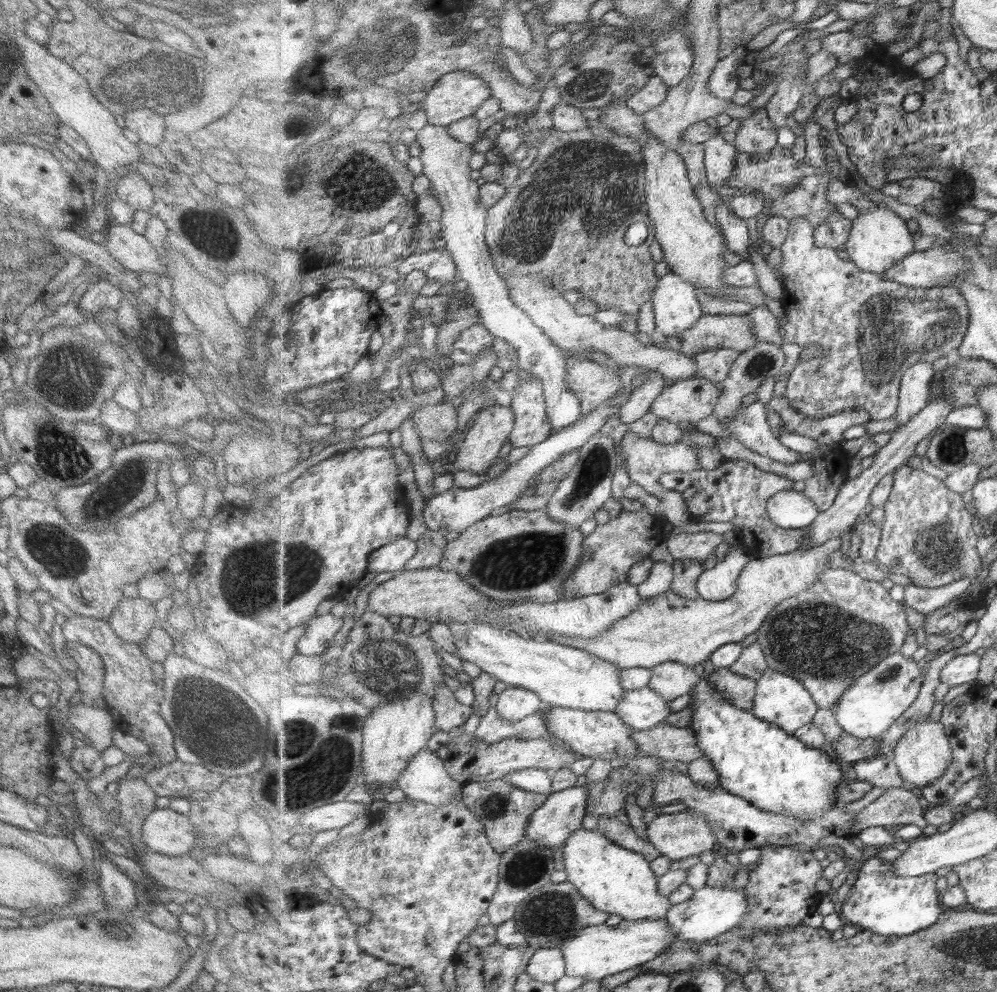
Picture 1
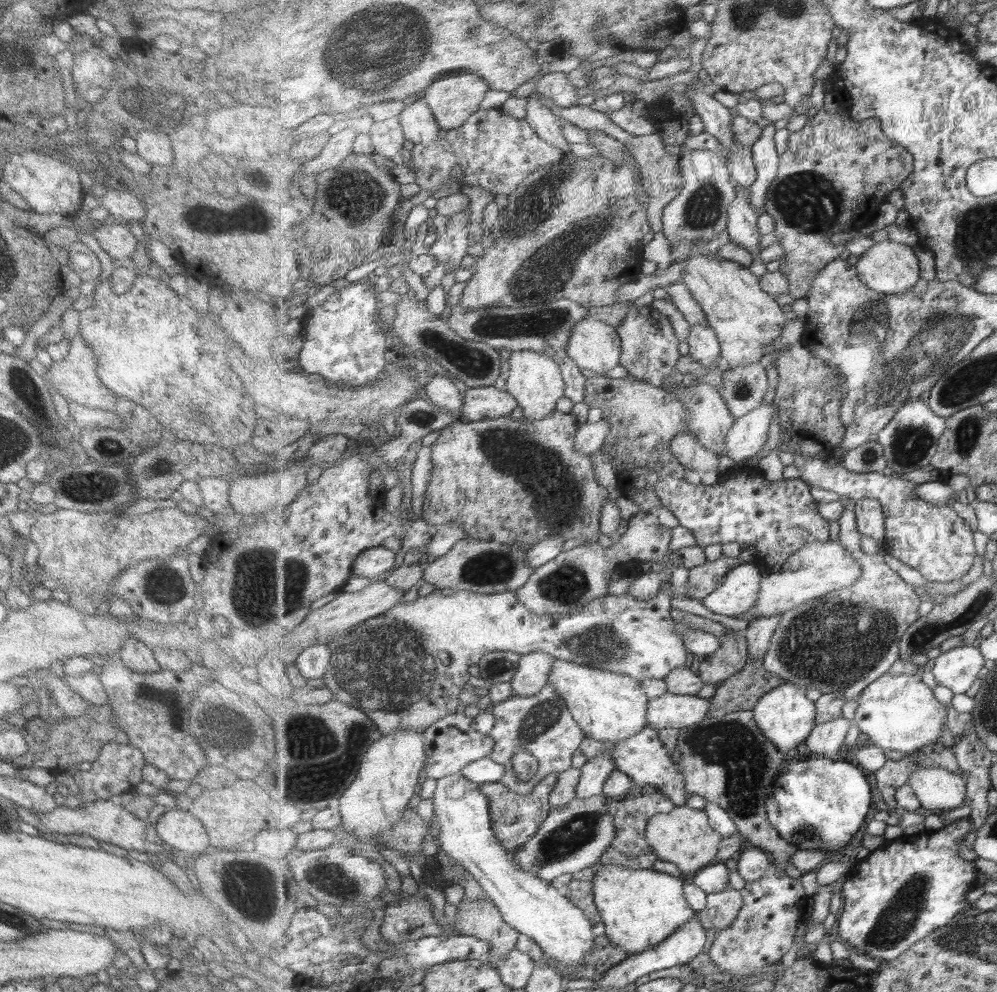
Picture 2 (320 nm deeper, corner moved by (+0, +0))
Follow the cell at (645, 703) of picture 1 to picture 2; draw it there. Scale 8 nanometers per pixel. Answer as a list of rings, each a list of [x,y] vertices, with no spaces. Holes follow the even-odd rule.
[[[672,694],[651,698],[648,708],[650,726],[683,729],[703,722],[709,714],[711,701],[699,696]]]

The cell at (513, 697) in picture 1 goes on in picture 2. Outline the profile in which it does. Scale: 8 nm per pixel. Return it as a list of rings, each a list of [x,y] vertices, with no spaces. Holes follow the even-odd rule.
[[[532,652],[523,655],[518,662],[517,675],[513,677],[513,694],[517,696],[537,696],[549,683],[549,675],[556,663],[551,653]]]

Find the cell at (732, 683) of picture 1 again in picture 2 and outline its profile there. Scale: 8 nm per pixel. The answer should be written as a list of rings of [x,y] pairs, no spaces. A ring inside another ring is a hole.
[[[743,632],[725,635],[720,641],[721,648],[700,662],[698,674],[705,684],[723,684],[749,662],[748,640]]]

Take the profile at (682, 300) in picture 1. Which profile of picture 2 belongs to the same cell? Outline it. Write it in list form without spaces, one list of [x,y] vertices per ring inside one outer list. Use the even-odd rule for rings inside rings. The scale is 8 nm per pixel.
[[[709,324],[691,325],[687,342],[690,347],[689,355],[704,366],[712,366],[721,355],[718,334]]]

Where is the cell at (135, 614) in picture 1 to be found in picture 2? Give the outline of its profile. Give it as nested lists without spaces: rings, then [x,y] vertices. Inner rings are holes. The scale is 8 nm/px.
[[[128,636],[123,641],[117,655],[122,660],[125,668],[131,672],[147,674],[148,672],[157,672],[160,670],[158,664],[154,661],[152,649],[136,640],[136,638],[132,638],[132,636]]]

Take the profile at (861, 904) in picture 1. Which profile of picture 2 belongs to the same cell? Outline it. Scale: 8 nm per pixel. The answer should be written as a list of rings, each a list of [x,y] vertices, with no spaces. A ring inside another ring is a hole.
[[[970,817],[962,818],[937,831],[902,836],[871,850],[847,874],[842,886],[844,910],[837,921],[838,934],[866,956],[891,961],[929,936],[933,930],[943,929],[954,922],[970,907],[967,892],[976,886],[978,874],[970,860],[959,857],[961,844],[955,843],[955,840],[969,836],[973,827]]]

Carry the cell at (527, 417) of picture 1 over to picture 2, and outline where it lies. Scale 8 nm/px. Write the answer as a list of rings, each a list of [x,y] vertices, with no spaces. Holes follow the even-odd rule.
[[[519,350],[512,352],[507,361],[509,372],[505,389],[518,400],[523,408],[523,416],[529,420],[541,420],[551,414],[557,402],[566,396],[566,382],[561,367],[555,362],[555,359],[547,354],[535,352],[535,350]]]

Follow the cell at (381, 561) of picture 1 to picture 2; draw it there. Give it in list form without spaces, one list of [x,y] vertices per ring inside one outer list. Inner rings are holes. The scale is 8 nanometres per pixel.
[[[383,546],[363,552],[353,564],[353,576],[375,581],[377,576],[383,576],[393,568],[395,554]]]

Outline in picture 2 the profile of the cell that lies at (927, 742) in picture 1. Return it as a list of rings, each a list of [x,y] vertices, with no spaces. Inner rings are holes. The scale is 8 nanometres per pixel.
[[[919,767],[915,774],[910,776],[908,783],[913,787],[919,797],[922,807],[930,811],[949,811],[964,805],[968,798],[966,778],[955,772],[949,772],[947,768]]]

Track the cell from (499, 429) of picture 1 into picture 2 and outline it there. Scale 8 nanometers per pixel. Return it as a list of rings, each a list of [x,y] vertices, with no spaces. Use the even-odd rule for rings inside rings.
[[[495,386],[463,389],[464,405],[461,413],[469,421],[494,419],[513,414],[520,406],[518,400],[510,393]]]

